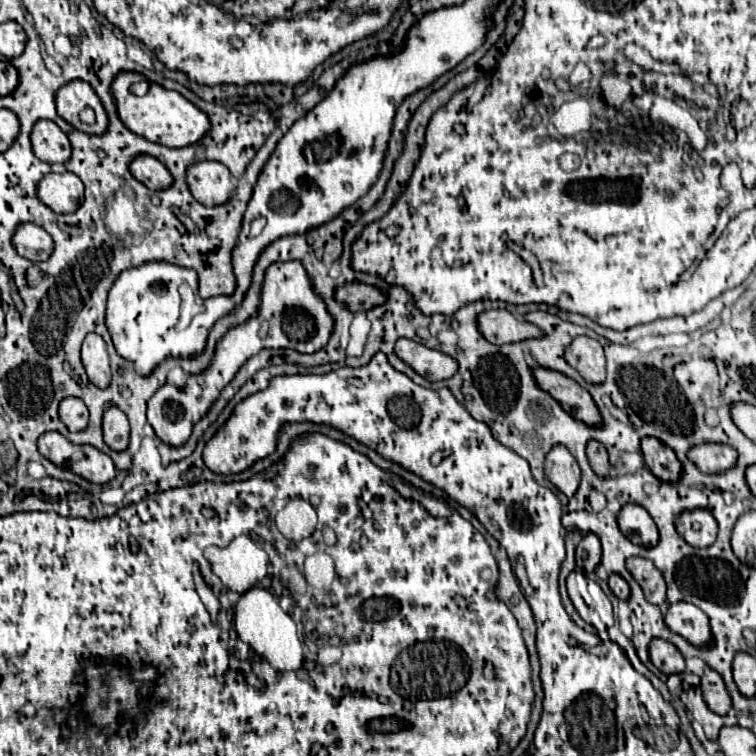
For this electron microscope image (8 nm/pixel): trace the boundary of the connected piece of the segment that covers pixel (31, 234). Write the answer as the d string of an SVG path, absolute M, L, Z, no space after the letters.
M25 222L15 228L13 234L13 246L19 256L31 260L31 262L43 262L53 252L53 240L51 236L37 224Z

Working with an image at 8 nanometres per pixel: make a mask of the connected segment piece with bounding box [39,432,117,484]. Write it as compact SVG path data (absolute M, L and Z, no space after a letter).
M45 432L39 436L39 452L61 468L69 468L89 482L105 484L115 478L113 460L99 448L87 444L73 444L59 432Z

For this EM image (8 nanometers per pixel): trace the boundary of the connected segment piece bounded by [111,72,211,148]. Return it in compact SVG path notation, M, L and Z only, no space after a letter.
M119 72L111 82L111 94L115 98L119 118L133 134L147 138L149 142L169 146L169 148L189 146L189 144L199 142L205 136L205 132L211 128L211 124L209 124L209 118L197 106L193 106L189 100L185 100L179 92L167 90L155 82L151 82L149 92L145 96L141 96L141 98L133 96L129 92L129 86L139 80L143 80L143 74L139 74L139 72Z

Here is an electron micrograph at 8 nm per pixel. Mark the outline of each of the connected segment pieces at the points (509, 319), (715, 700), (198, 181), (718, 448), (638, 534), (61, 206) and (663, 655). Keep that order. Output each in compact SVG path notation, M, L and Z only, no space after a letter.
M485 310L477 316L477 328L487 342L507 344L527 338L539 338L541 330L529 322L517 320L507 310Z
M709 666L705 668L705 672L701 676L701 690L703 690L703 698L705 698L707 706L715 714L725 716L731 710L731 696L725 688L725 682L723 682L721 674L717 674Z
M209 160L191 164L185 172L185 180L193 198L205 206L225 204L235 188L229 170L223 164Z
M705 442L697 444L687 452L687 458L701 470L701 472L723 472L731 468L737 460L737 450L727 444Z
M625 504L619 510L619 528L625 534L627 540L639 546L655 546L659 540L657 526L653 524L653 518L647 514L647 510L639 504Z
M49 172L39 182L37 196L57 214L75 212L83 200L83 182L73 172Z
M653 638L649 644L649 658L655 668L659 668L663 674L679 674L685 672L685 658L681 652L667 640Z

